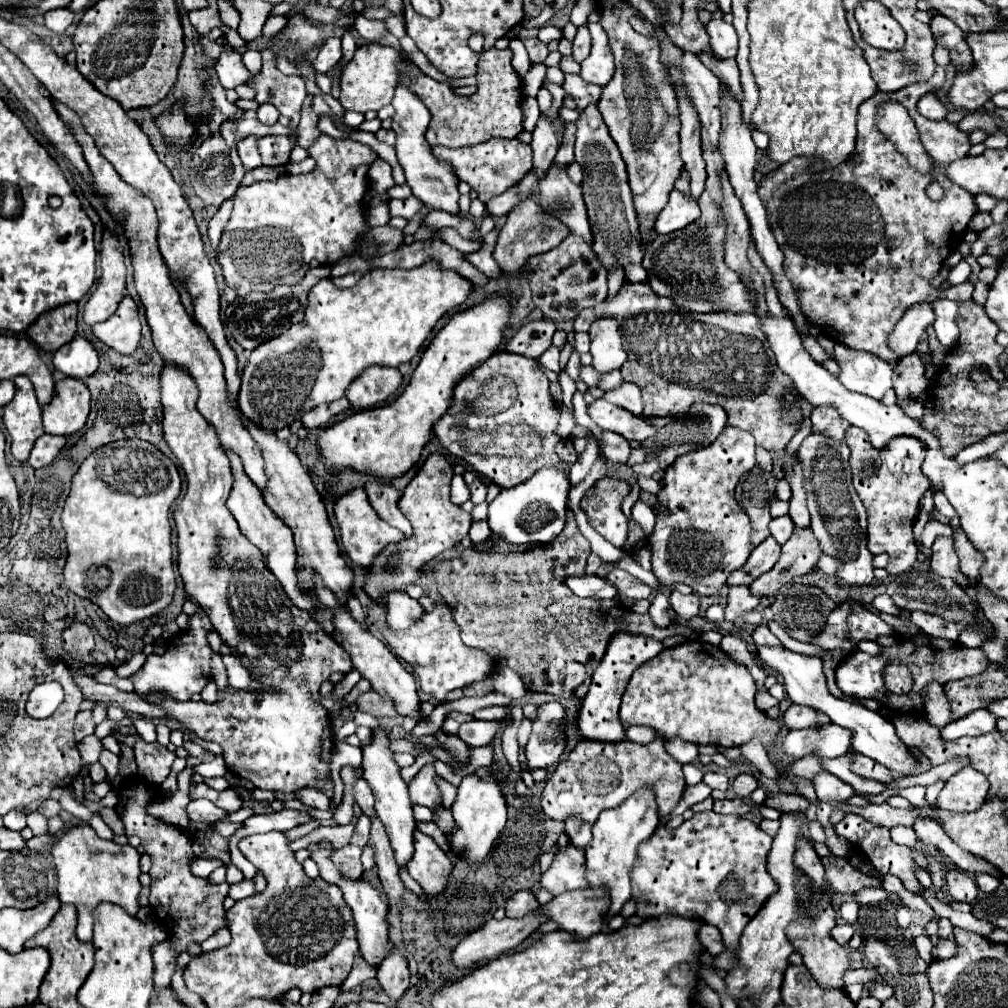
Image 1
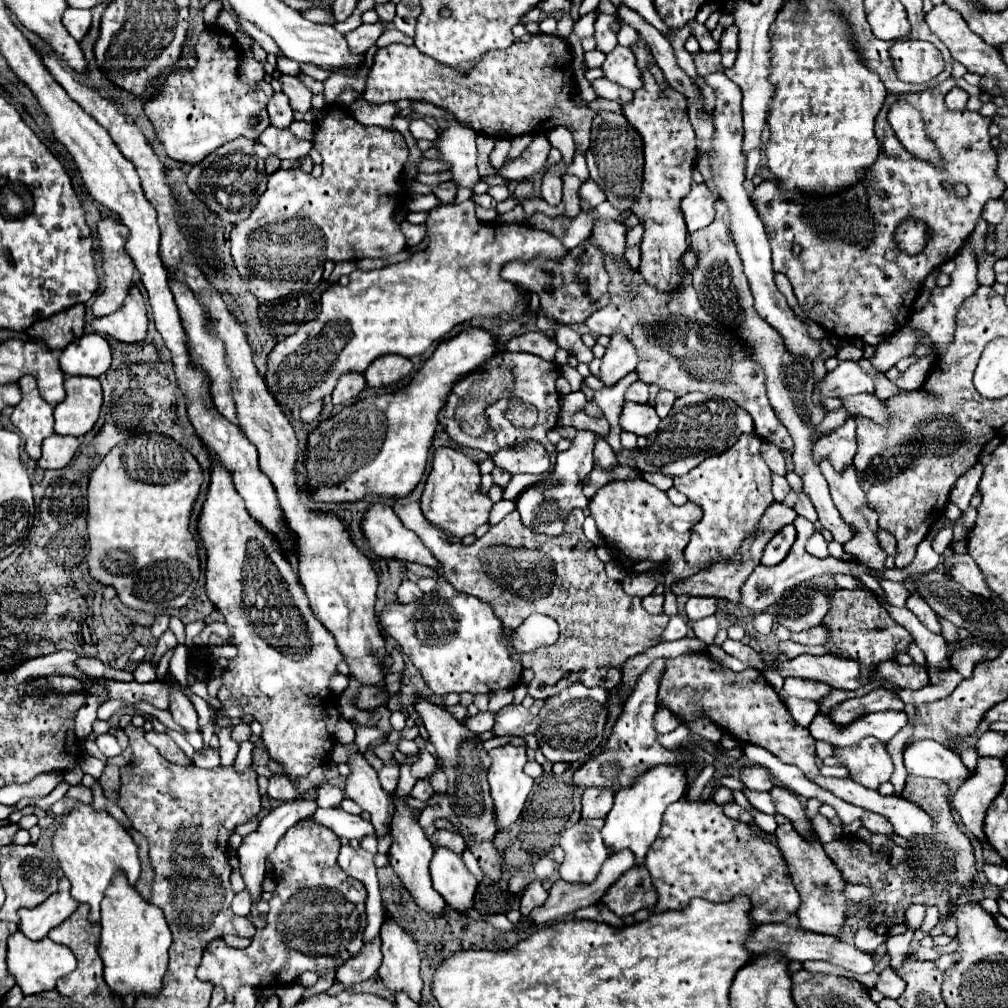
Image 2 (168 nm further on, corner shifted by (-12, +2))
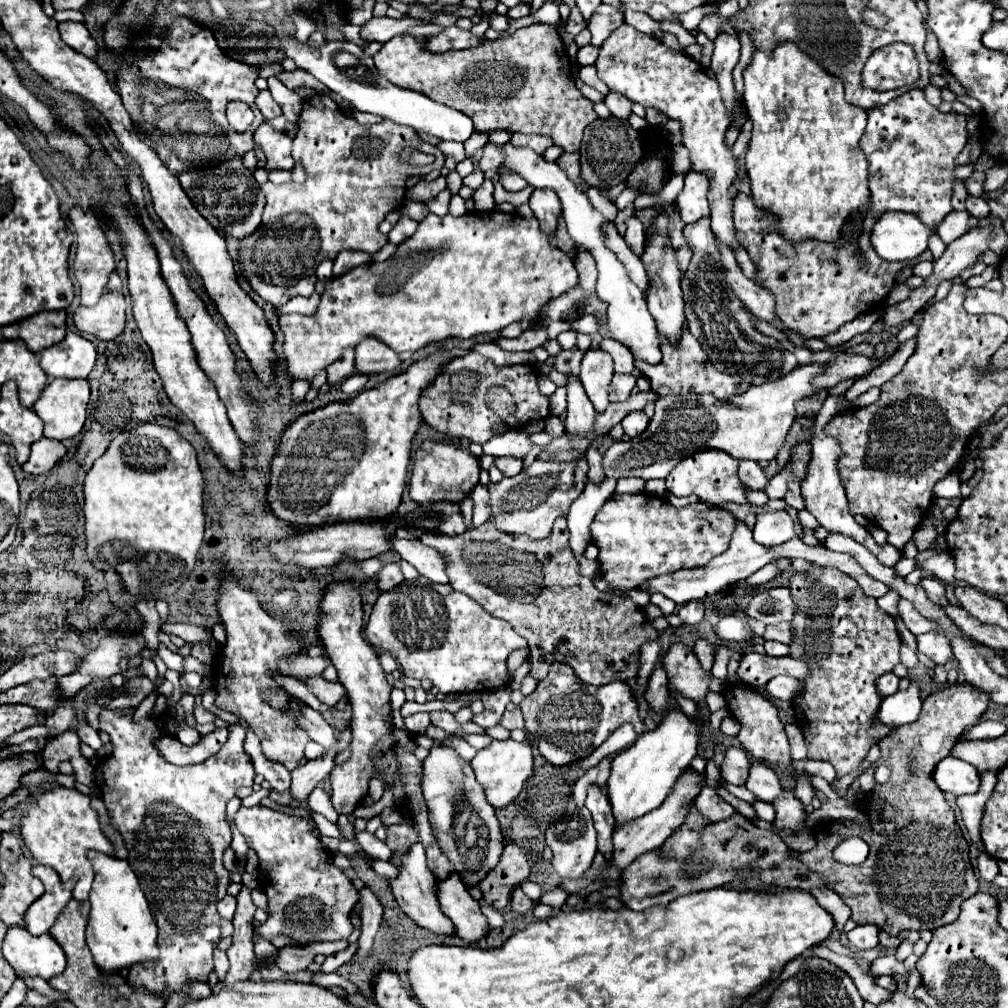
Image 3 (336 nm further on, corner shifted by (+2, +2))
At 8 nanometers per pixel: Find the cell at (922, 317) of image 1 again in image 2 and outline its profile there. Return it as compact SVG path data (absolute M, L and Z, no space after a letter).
M904 326L898 332L894 332L894 336L890 336L888 342L882 342L882 344L876 346L876 354L872 358L872 366L878 372L886 372L900 358L912 356L916 344L918 344L918 330L914 330L910 326Z

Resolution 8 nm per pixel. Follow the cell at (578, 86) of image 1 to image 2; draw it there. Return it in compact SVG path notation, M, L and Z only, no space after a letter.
M598 78L598 80L594 80L594 82L592 82L592 88L594 88L594 92L596 92L598 98L616 100L616 102L620 102L620 104L632 100L632 92L630 92L630 90L618 86L618 84L614 84L614 82L606 80L606 78Z

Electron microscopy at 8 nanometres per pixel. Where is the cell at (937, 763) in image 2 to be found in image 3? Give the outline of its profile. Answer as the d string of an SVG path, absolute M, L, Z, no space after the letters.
M948 756L942 762L938 762L934 770L934 780L942 788L942 792L950 792L954 796L976 794L980 788L978 770L972 764L954 756Z

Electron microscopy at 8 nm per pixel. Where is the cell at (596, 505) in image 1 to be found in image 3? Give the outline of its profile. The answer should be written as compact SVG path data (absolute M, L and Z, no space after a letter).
M624 494L624 496L612 496L604 502L604 506L598 510L594 522L592 522L592 544L598 546L598 564L600 574L612 588L622 590L634 590L640 584L644 584L650 578L672 574L682 568L698 568L710 562L714 556L722 554L732 538L734 532L734 516L726 510L712 508L704 502L692 504L688 508L674 508L664 498L652 496L652 494Z

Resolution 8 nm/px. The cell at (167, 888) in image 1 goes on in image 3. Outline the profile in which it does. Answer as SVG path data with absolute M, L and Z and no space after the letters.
M124 708L124 710L102 710L100 712L100 726L98 726L100 732L106 732L110 736L110 742L112 742L112 754L108 758L104 758L96 770L96 784L100 786L100 794L102 794L102 800L104 800L104 806L108 810L108 816L110 816L110 824L122 834L124 842L126 842L126 848L128 848L128 862L132 866L132 870L136 872L138 880L140 880L140 888L144 890L148 902L150 902L150 908L152 908L152 914L158 922L158 948L160 948L160 956L156 960L152 960L152 964L136 964L136 968L130 968L128 972L128 982L132 986L144 986L148 988L150 992L154 994L162 994L166 1000L178 992L182 986L186 986L186 978L196 978L196 980L206 980L208 974L212 972L212 952L214 948L218 946L222 934L232 934L232 922L228 920L222 920L220 914L216 912L216 902L220 898L226 896L226 888L230 886L230 872L224 868L222 864L222 856L224 852L230 848L230 842L232 842L232 832L230 832L230 826L226 822L226 804L234 798L234 790L236 788L242 788L242 786L252 786L254 784L254 766L252 766L252 760L250 756L246 754L244 750L244 728L240 724L234 724L228 728L230 736L226 740L226 744L218 750L218 754L206 758L204 762L200 764L192 764L192 766L174 766L174 764L168 764L160 752L156 752L156 740L160 736L166 736L168 734L168 716L164 714L154 714L154 712L148 712L144 718L140 720L134 720L134 710L132 708Z

